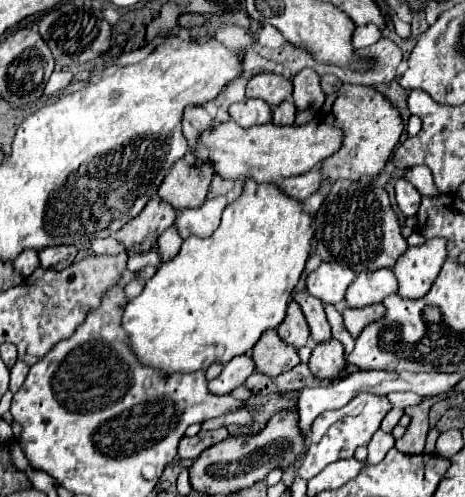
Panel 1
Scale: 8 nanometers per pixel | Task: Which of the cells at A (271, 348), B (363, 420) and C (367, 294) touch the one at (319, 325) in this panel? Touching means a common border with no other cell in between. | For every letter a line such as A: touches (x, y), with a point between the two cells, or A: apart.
A: apart
B: apart
C: apart

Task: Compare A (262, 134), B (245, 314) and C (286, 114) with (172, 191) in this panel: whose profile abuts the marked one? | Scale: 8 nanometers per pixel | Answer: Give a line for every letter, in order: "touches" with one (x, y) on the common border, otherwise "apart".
A: touches (203, 162)
B: apart
C: apart

